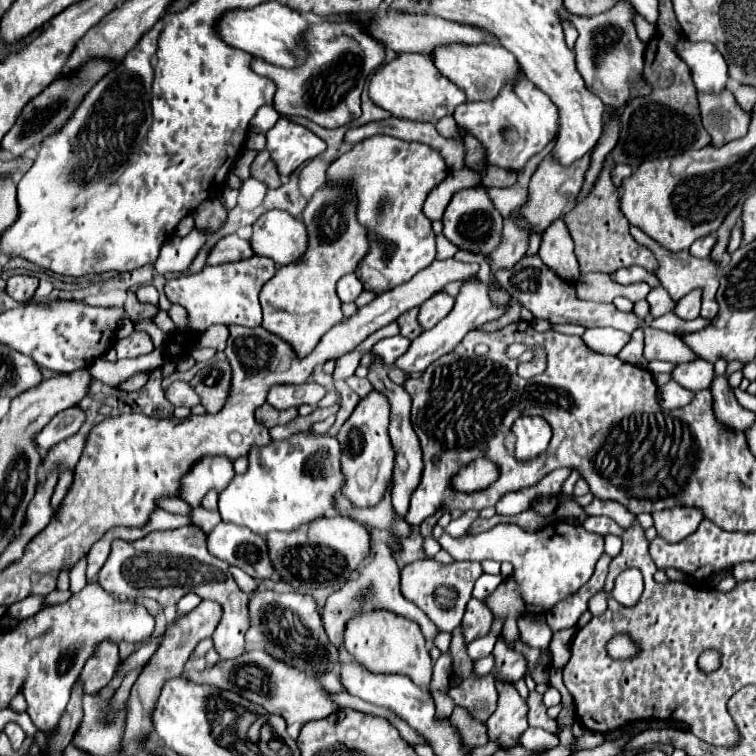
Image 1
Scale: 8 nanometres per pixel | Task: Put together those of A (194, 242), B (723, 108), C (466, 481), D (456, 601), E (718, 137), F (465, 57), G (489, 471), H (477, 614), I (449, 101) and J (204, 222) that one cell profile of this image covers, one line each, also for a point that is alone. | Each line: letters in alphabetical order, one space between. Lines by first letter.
A
B E
C G
D
F
H
I
J

